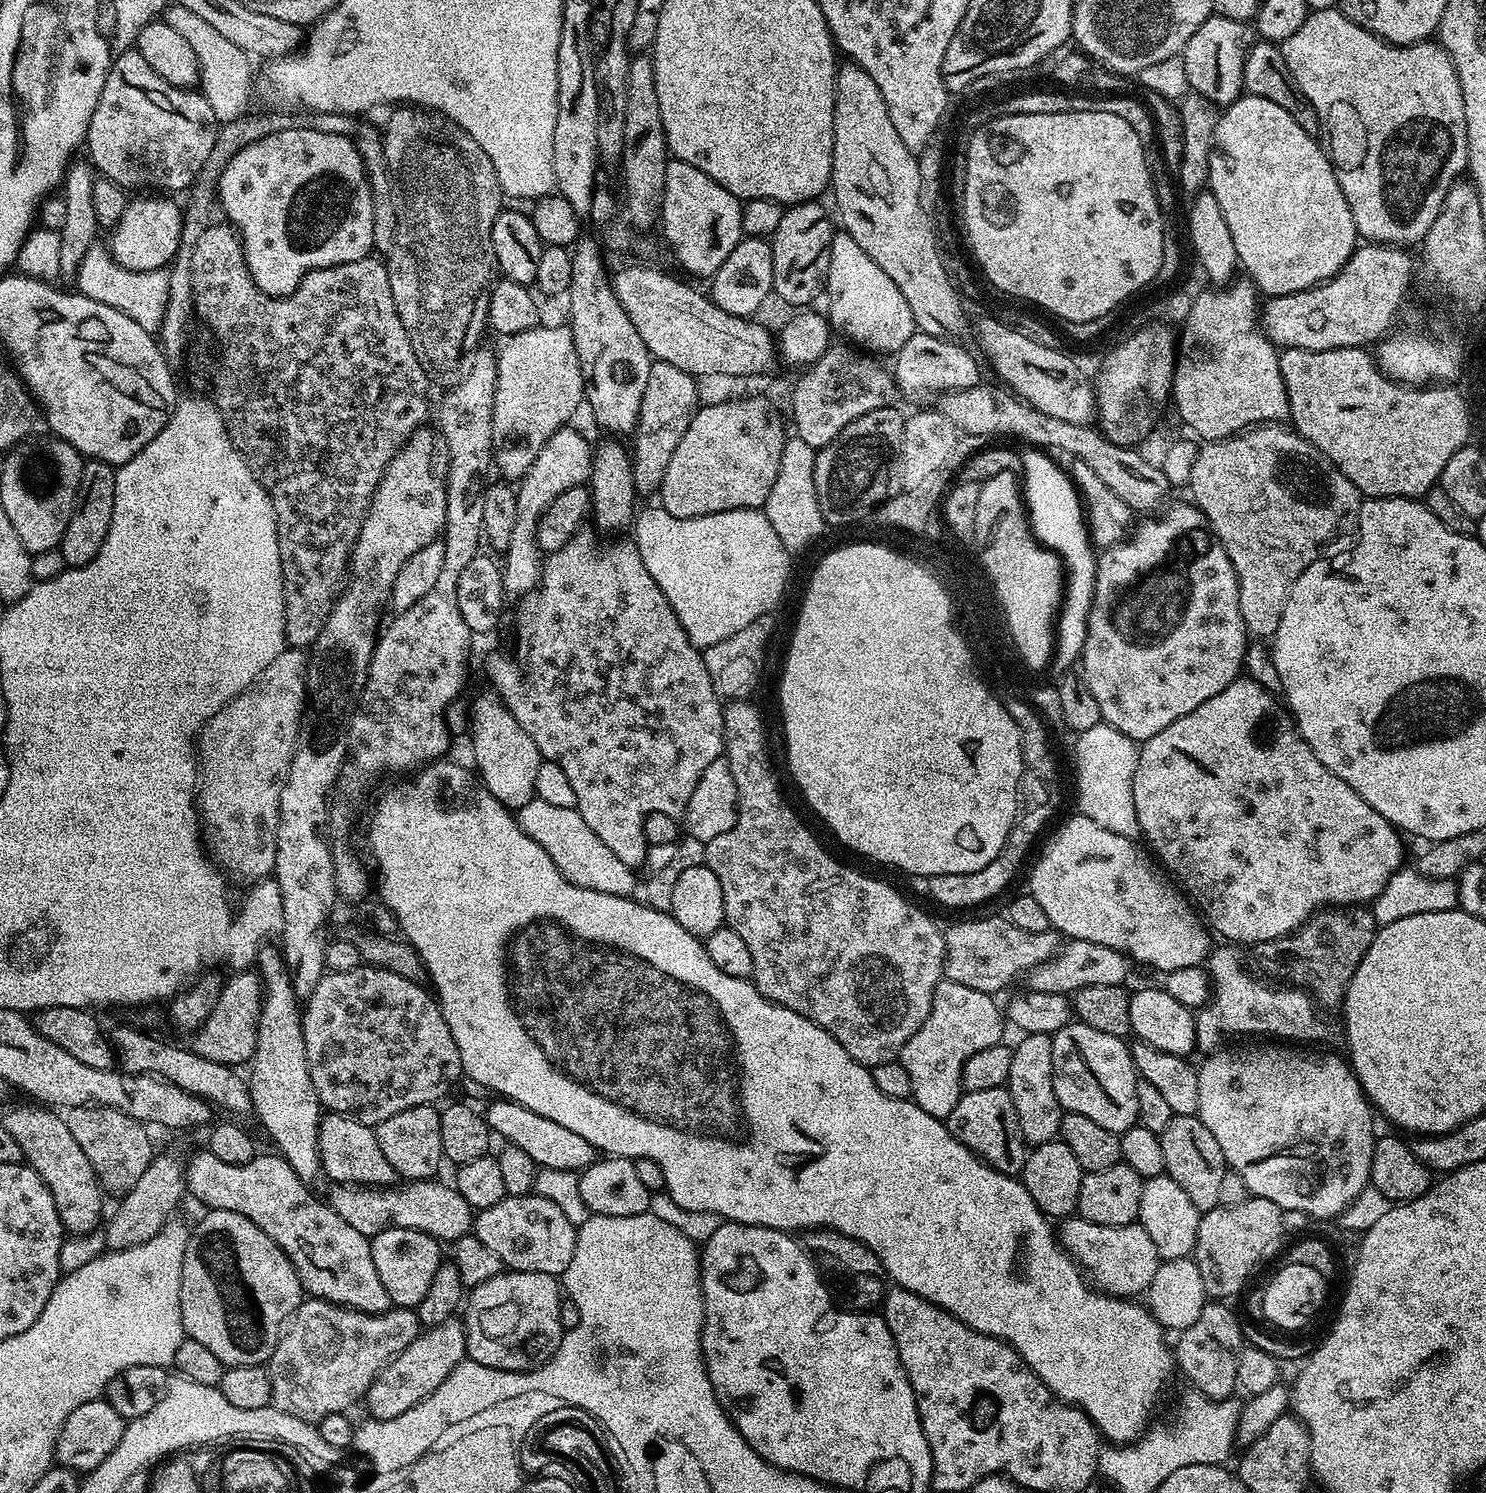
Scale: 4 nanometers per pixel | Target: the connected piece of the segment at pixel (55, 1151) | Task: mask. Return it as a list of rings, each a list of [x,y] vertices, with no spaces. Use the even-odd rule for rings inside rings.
[[[39,1102],[24,1103],[28,1104],[13,1103],[7,1109],[9,1112],[2,1116],[6,1130],[10,1130],[14,1142],[22,1146],[28,1167],[40,1175],[42,1182],[46,1182],[46,1186],[54,1194],[54,1204],[58,1206],[65,1233],[97,1231],[105,1215],[106,1196],[100,1187],[100,1180],[94,1174],[94,1166],[90,1166],[90,1158],[86,1158],[82,1146],[78,1146],[77,1140],[74,1139],[74,1134],[70,1134],[70,1126],[66,1126],[64,1116],[59,1111]]]

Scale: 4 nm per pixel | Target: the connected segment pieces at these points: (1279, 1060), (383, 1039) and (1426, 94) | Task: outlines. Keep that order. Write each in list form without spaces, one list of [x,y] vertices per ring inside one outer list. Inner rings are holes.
[[[1256,1042],[1253,1048],[1228,1048],[1217,1050],[1207,1057],[1208,1061],[1198,1068],[1198,1115],[1200,1121],[1214,1134],[1218,1146],[1222,1146],[1222,1154],[1226,1158],[1229,1169],[1236,1172],[1246,1182],[1249,1193],[1261,1196],[1274,1202],[1285,1213],[1305,1212],[1308,1216],[1317,1216],[1320,1220],[1339,1217],[1340,1213],[1358,1198],[1362,1189],[1369,1187],[1372,1175],[1372,1155],[1378,1139],[1378,1131],[1372,1125],[1374,1109],[1368,1103],[1358,1078],[1352,1073],[1351,1063],[1343,1055],[1331,1056],[1328,1050],[1305,1050],[1288,1042]]]
[[[361,966],[359,968],[355,968],[354,970],[346,970],[345,972],[329,972],[325,971],[324,977],[318,982],[318,986],[314,986],[314,990],[308,1001],[303,1005],[302,1008],[302,1019],[304,1022],[304,1037],[306,1038],[306,1062],[310,1066],[310,1078],[314,1082],[314,1090],[318,1090],[318,1098],[320,1099],[321,1105],[328,1112],[340,1112],[344,1116],[353,1116],[355,1120],[358,1122],[362,1122],[363,1124],[370,1125],[378,1125],[381,1124],[386,1118],[390,1118],[394,1114],[402,1114],[402,1110],[410,1110],[414,1106],[422,1106],[423,1104],[435,1105],[437,1103],[436,1100],[443,1101],[448,1091],[451,1090],[452,1087],[456,1084],[456,1079],[461,1079],[464,1067],[462,1066],[462,1058],[458,1054],[458,1042],[454,1042],[454,1034],[450,1034],[450,1026],[446,1026],[446,1018],[442,1014],[442,1010],[440,1009],[439,1003],[433,995],[431,991],[427,987],[424,989],[425,985],[423,983],[407,980],[406,978],[402,978],[402,974],[394,974],[390,971],[389,968],[377,968],[375,966]]]
[[[1336,6],[1309,11],[1306,22],[1302,22],[1302,26],[1298,26],[1298,31],[1290,34],[1290,38],[1279,41],[1279,45],[1282,58],[1286,58],[1286,66],[1290,66],[1290,74],[1294,74],[1294,82],[1298,90],[1307,98],[1310,106],[1314,106],[1318,114],[1328,159],[1332,161],[1332,169],[1338,178],[1338,186],[1342,186],[1342,194],[1346,194],[1350,214],[1354,214],[1357,237],[1361,241],[1373,244],[1419,245],[1430,230],[1430,226],[1434,226],[1434,218],[1438,218],[1438,210],[1442,210],[1442,202],[1446,202],[1446,190],[1450,190],[1450,186],[1465,175],[1468,166],[1466,106],[1462,102],[1462,86],[1458,82],[1456,67],[1448,57],[1448,51],[1432,38],[1421,40],[1419,44],[1390,44],[1380,36],[1375,36],[1370,30],[1358,26],[1358,22],[1346,18],[1346,14]]]

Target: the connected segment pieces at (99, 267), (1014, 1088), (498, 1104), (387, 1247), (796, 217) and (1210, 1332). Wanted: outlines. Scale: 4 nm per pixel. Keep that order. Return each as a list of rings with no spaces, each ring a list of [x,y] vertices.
[[[97,242],[90,246],[86,258],[74,281],[80,295],[102,302],[102,306],[114,306],[122,314],[134,318],[142,330],[156,334],[162,326],[162,316],[166,314],[166,300],[170,298],[170,271],[167,267],[154,270],[130,270],[120,265],[105,247]]]
[[[1024,1034],[1019,1039],[1012,1048],[1006,1087],[1014,1098],[1014,1108],[1018,1110],[1018,1122],[1024,1135],[1024,1143],[1035,1146],[1055,1140],[1060,1134],[1062,1109],[1054,1094],[1052,1038],[1049,1034]]]
[[[496,1098],[493,1101],[488,1112],[486,1111],[488,1127],[499,1139],[501,1136],[504,1142],[526,1150],[526,1154],[530,1154],[532,1161],[541,1169],[549,1168],[552,1172],[576,1174],[590,1167],[598,1159],[596,1147],[586,1142],[586,1138],[566,1130],[566,1126],[561,1126],[558,1122],[550,1122],[550,1118],[542,1118],[542,1114],[534,1114],[534,1110],[515,1104],[513,1100]]]
[[[390,1226],[371,1237],[371,1241],[374,1267],[377,1268],[378,1278],[382,1278],[382,1286],[386,1286],[386,1294],[390,1294],[393,1305],[415,1310],[422,1298],[426,1298],[426,1290],[430,1290],[430,1282],[434,1282],[434,1274],[442,1263],[441,1245],[436,1237],[427,1236],[416,1228]]]
[[[820,202],[794,204],[785,207],[778,230],[770,237],[774,258],[773,293],[792,306],[808,306],[816,295],[825,291],[827,267],[830,266],[830,248],[834,233],[832,220]]]
[[[1208,1302],[1203,1305],[1194,1321],[1185,1332],[1179,1333],[1177,1344],[1174,1344],[1176,1367],[1189,1380],[1191,1387],[1211,1400],[1229,1399],[1237,1391],[1236,1375],[1238,1374],[1238,1353],[1245,1343],[1244,1336],[1240,1333],[1240,1320],[1227,1308],[1224,1302]]]

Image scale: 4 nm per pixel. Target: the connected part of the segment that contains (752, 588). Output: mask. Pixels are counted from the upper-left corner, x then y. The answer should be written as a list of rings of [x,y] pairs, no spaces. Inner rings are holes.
[[[655,506],[656,508],[648,508],[637,511],[634,517],[634,543],[638,554],[642,554],[642,562],[646,562],[646,570],[650,570],[650,578],[654,578],[654,582],[658,582],[658,586],[662,590],[662,594],[666,594],[666,602],[670,602],[670,606],[674,610],[674,614],[678,614],[678,622],[682,622],[682,630],[686,630],[686,634],[690,638],[690,642],[695,644],[697,648],[703,650],[715,643],[728,639],[732,634],[737,634],[738,630],[742,630],[744,626],[749,626],[750,622],[754,622],[759,616],[767,616],[773,610],[772,607],[779,602],[784,596],[784,587],[788,584],[788,571],[791,570],[792,564],[788,549],[782,546],[782,542],[778,538],[778,534],[774,534],[774,526],[770,526],[770,518],[766,518],[766,514],[759,508],[739,508],[738,510],[726,510],[718,514],[706,514],[698,518],[674,518],[674,514],[670,514],[663,506]]]

